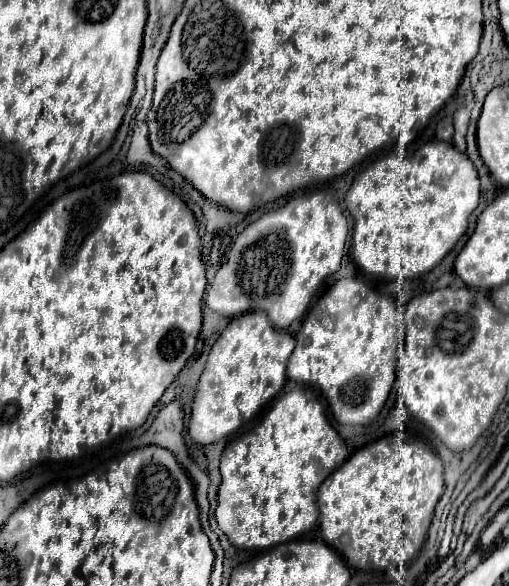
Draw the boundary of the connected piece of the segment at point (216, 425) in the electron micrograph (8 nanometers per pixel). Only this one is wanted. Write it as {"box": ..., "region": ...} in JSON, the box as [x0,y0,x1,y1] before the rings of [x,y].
{"box":[189,311,295,445],"region":[[[265,311],[235,317],[209,351],[191,403],[189,437],[199,445],[225,439],[249,421],[285,383],[285,365],[295,349],[295,337],[275,329]]]}

